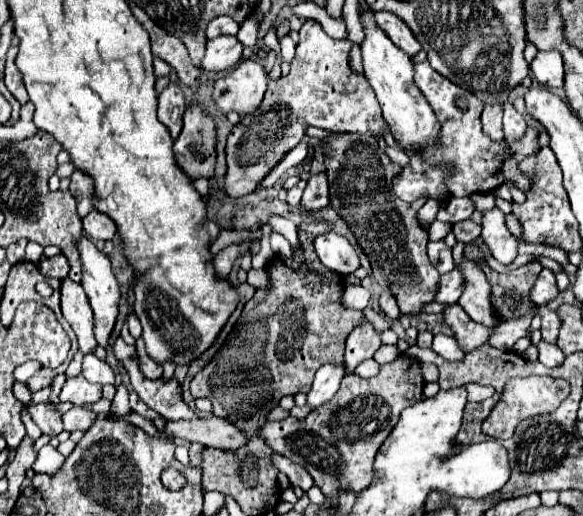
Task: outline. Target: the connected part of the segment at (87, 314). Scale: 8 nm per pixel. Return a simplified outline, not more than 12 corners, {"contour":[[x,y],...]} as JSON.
{"contour":[[60,282],[60,308],[84,354],[96,346],[92,308],[78,282]]}

